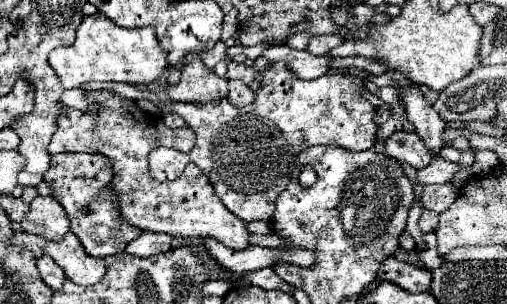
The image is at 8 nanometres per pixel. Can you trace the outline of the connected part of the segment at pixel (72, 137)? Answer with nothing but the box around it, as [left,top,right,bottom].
[50,90,250,250]

